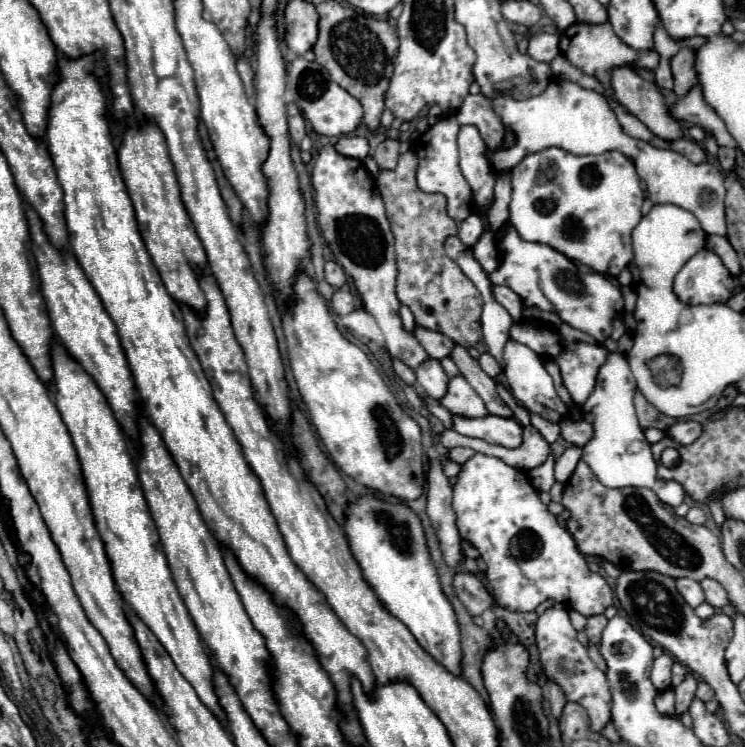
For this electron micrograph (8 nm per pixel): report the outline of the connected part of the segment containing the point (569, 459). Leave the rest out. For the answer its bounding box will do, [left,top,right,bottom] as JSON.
[555,446,581,482]

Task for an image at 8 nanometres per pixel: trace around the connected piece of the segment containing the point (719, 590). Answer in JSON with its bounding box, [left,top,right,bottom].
[699,578,729,608]

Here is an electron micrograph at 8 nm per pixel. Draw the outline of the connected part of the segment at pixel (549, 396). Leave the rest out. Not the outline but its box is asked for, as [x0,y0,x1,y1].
[505,340,567,424]

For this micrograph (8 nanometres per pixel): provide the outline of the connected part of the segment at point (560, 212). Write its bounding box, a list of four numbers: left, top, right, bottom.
[509,148,643,276]

